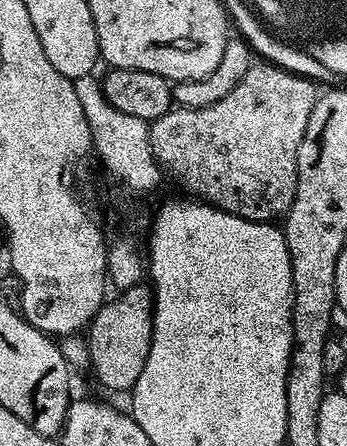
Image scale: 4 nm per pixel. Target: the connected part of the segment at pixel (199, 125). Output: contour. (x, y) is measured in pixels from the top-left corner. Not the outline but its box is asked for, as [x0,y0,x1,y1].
[150,62,317,221]

